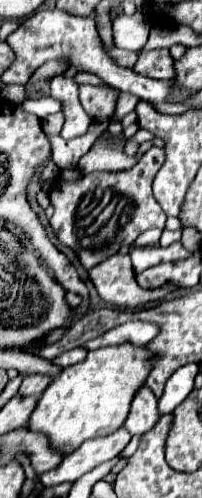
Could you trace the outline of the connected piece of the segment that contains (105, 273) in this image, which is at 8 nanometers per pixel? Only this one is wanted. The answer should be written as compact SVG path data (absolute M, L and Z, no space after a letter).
M115 254L107 258L105 262L93 266L89 270L89 278L95 284L99 296L113 306L121 306L121 304L139 306L139 304L153 302L153 300L163 300L167 294L179 290L179 286L173 282L165 282L163 286L155 290L139 286L129 254L125 256Z

